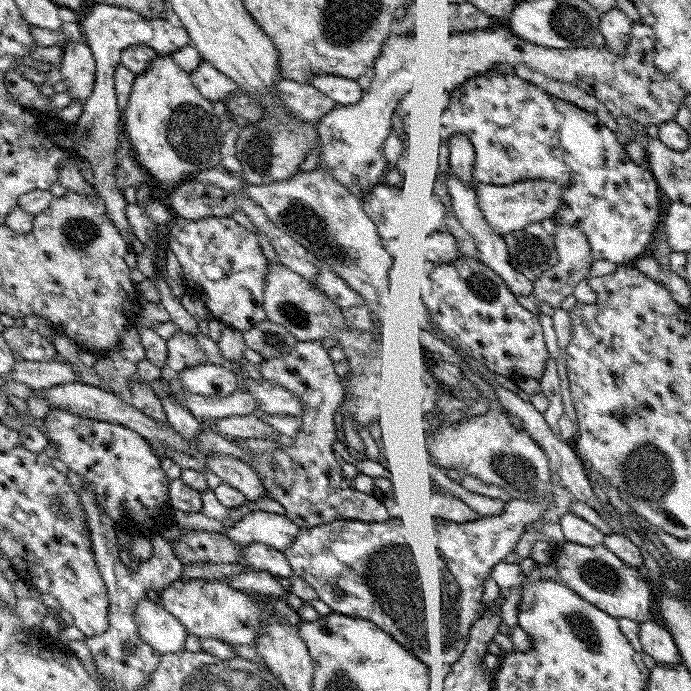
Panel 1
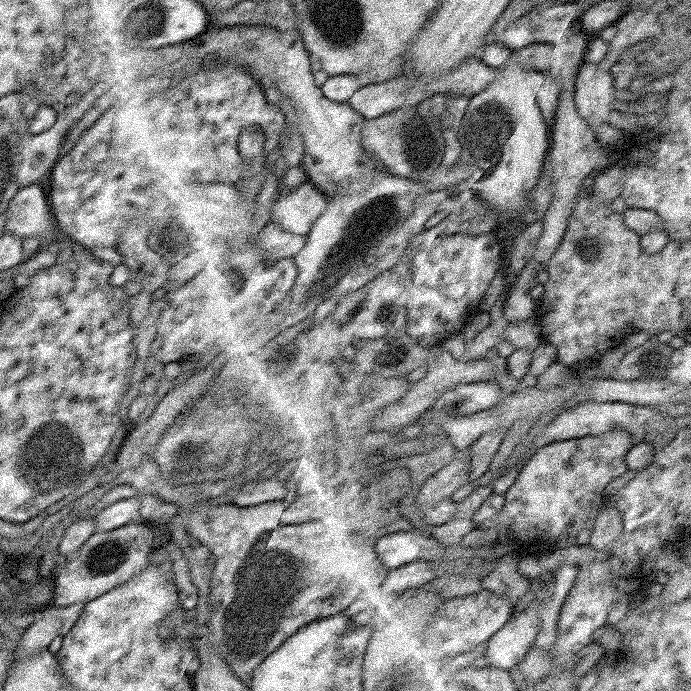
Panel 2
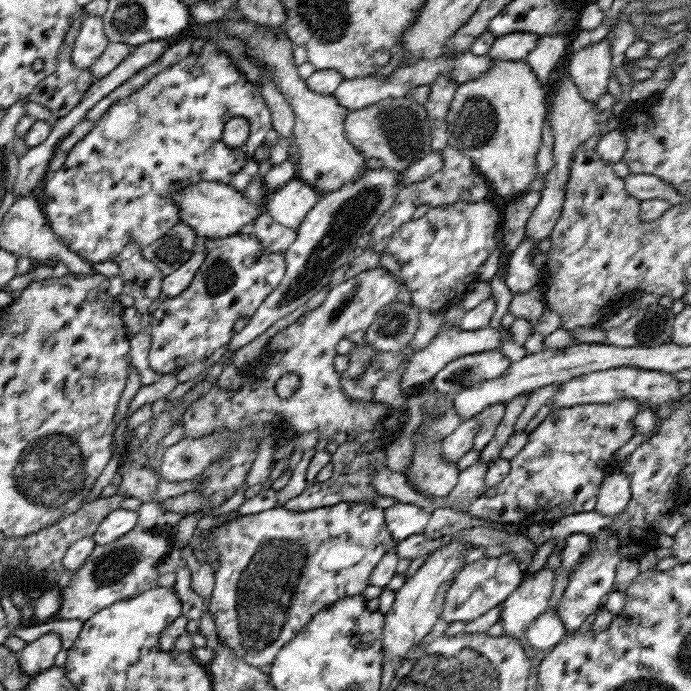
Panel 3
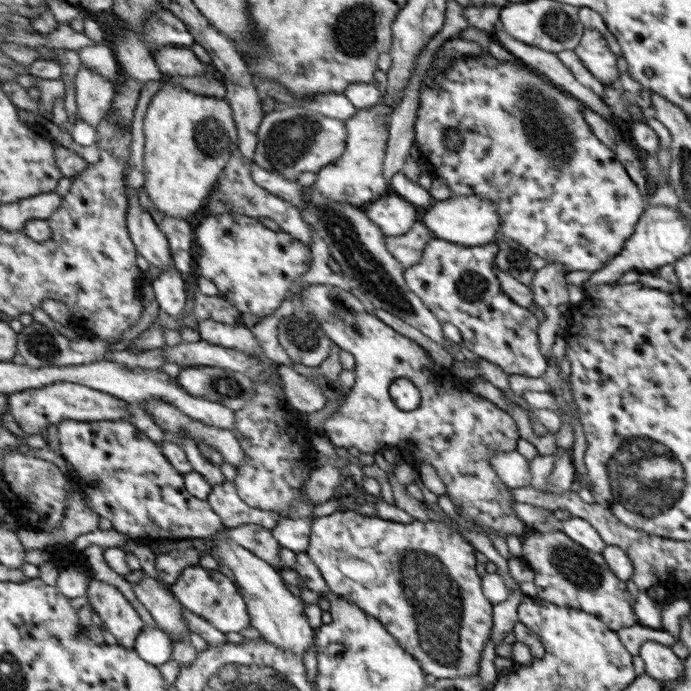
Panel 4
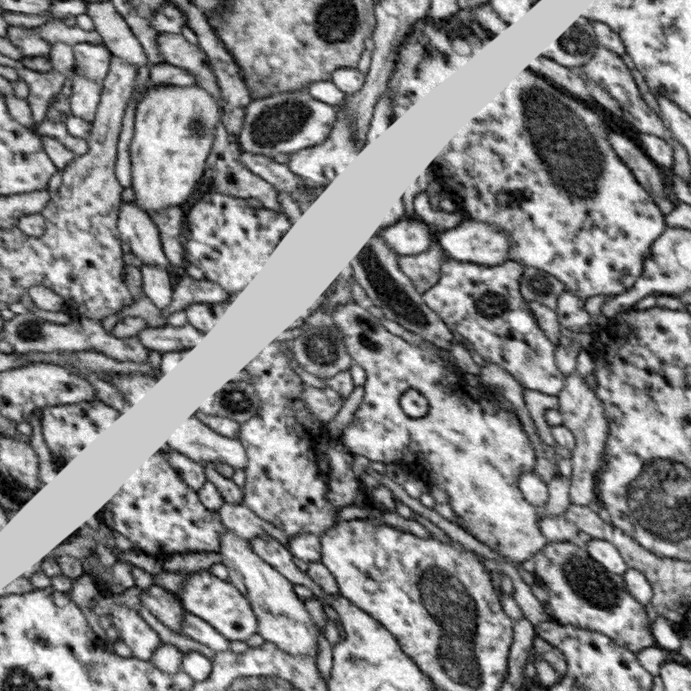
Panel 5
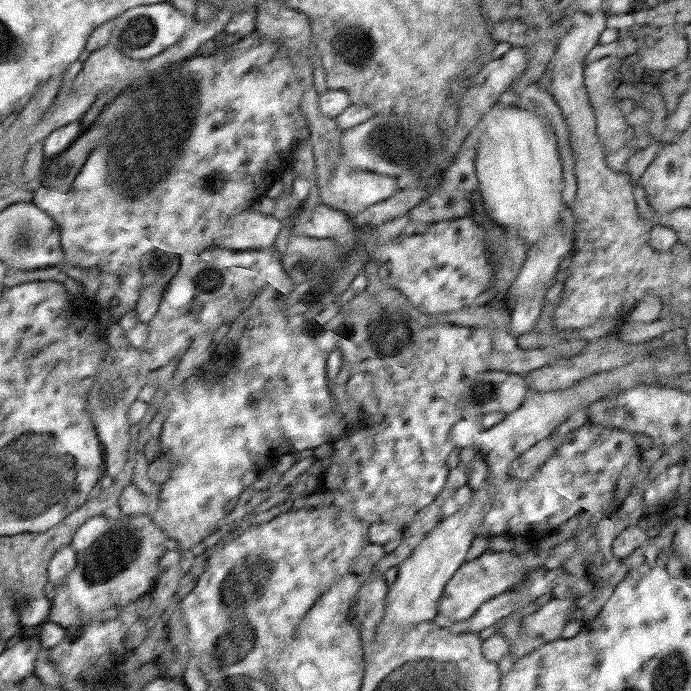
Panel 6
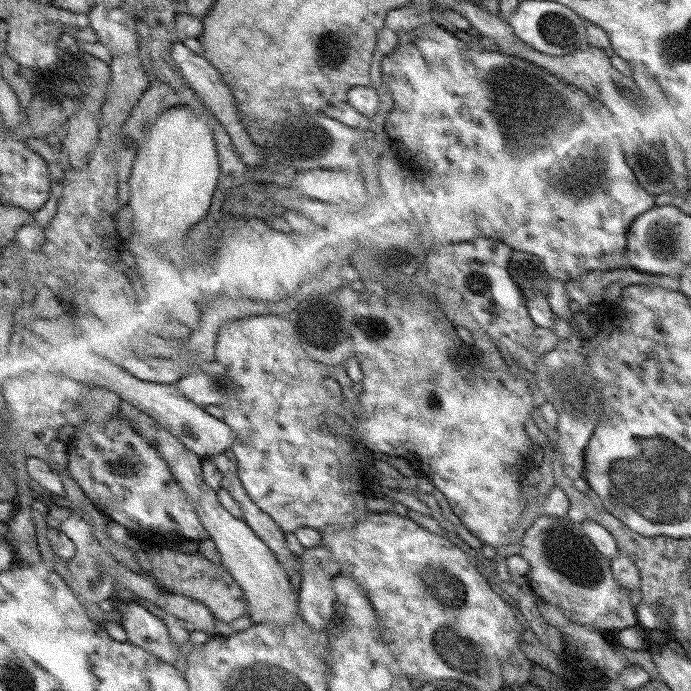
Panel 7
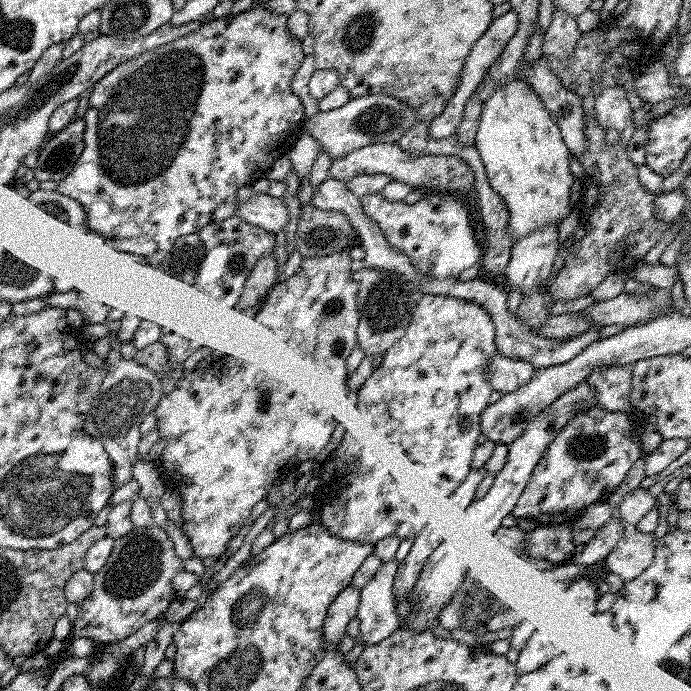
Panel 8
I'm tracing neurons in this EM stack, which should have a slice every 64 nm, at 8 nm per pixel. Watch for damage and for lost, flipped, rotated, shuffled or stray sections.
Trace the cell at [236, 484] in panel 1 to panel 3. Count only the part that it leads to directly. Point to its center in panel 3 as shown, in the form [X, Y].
[458, 443]

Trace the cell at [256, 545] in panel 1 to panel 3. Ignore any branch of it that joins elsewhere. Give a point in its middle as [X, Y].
[417, 545]

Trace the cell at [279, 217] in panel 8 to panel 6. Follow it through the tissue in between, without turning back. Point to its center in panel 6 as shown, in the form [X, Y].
[248, 230]

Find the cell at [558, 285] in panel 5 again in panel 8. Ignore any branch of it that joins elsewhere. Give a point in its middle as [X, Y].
[179, 263]

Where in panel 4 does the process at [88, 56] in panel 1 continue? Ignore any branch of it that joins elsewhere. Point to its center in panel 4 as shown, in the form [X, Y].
[97, 94]

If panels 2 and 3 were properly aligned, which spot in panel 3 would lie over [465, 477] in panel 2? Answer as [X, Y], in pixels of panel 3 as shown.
[470, 446]

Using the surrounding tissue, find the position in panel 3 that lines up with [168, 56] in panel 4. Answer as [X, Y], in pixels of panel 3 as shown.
[516, 41]

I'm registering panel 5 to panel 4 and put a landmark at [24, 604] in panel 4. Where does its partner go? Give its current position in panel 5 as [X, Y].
[37, 617]

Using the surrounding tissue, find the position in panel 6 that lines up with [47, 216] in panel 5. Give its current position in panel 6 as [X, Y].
[646, 228]

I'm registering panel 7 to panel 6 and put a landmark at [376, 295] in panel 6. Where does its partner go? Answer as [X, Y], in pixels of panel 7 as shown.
[330, 285]

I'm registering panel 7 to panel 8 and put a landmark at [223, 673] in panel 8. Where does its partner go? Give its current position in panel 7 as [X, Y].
[475, 655]

